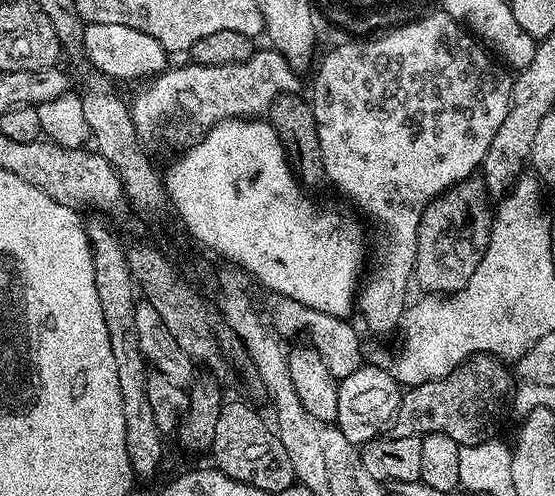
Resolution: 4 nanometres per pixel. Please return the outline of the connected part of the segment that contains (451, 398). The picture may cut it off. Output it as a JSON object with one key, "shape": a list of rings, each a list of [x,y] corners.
{"shape":[[[477,353],[443,379],[406,388],[391,422],[392,436],[422,438],[426,433],[442,433],[451,435],[462,447],[491,440],[501,429],[509,388],[514,381],[511,373],[509,378],[505,365],[504,360],[490,357],[488,353]]]}

